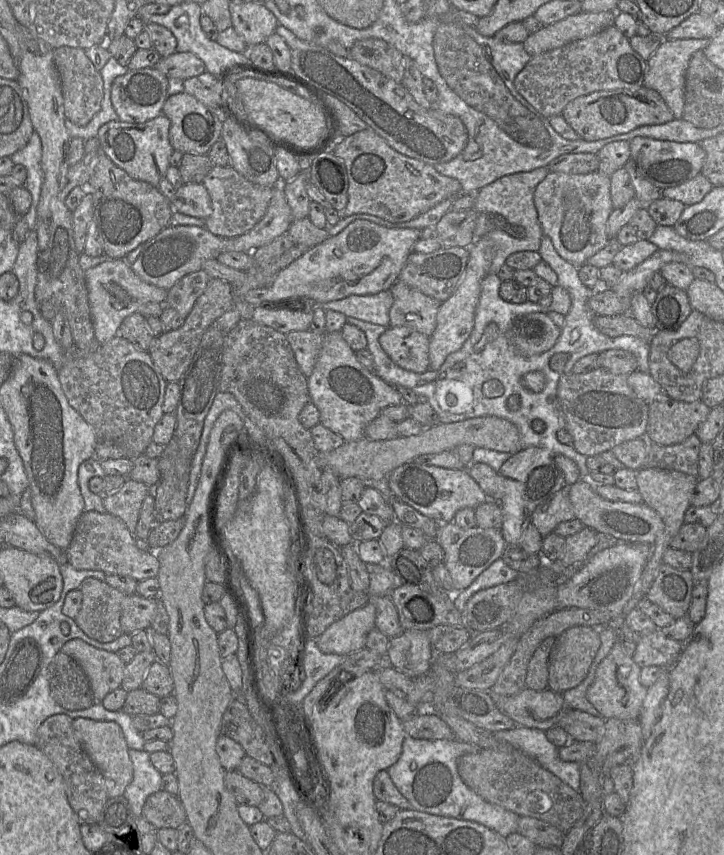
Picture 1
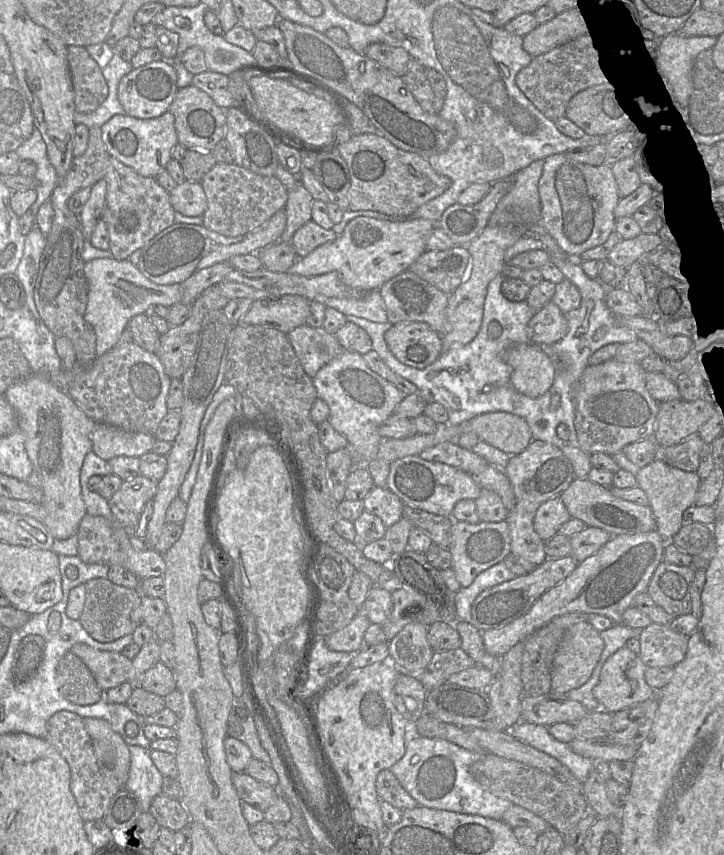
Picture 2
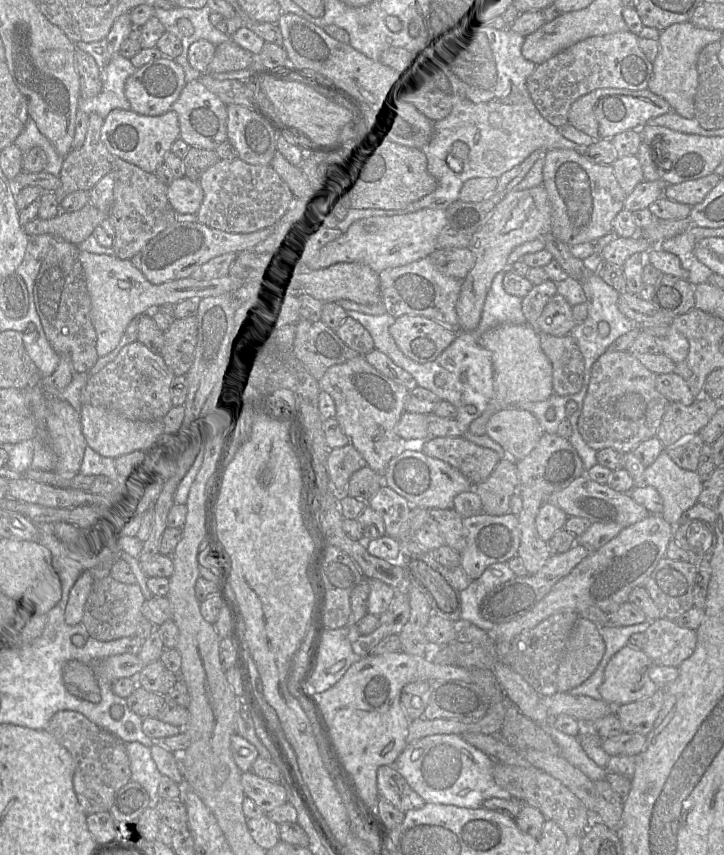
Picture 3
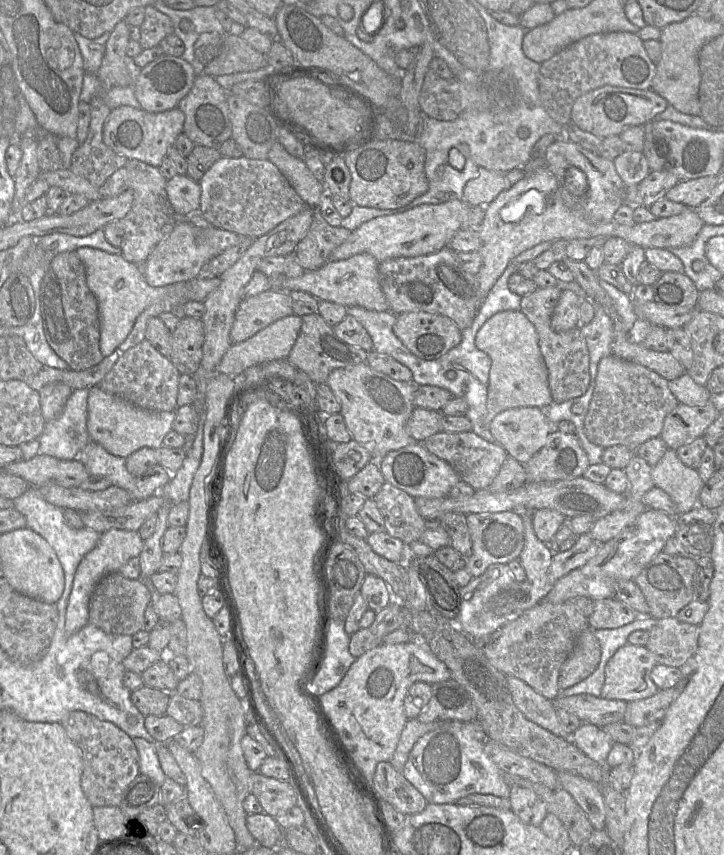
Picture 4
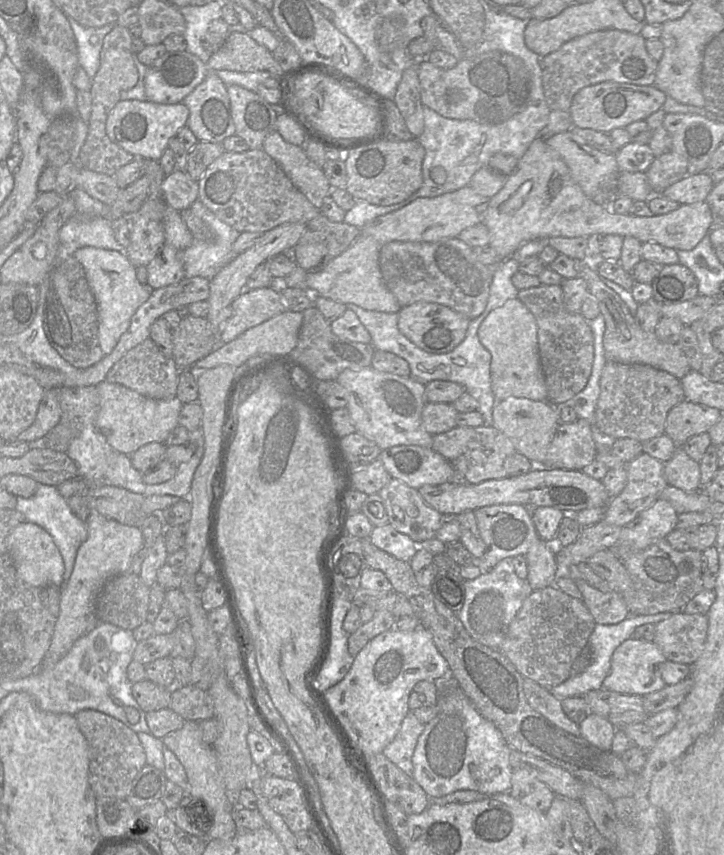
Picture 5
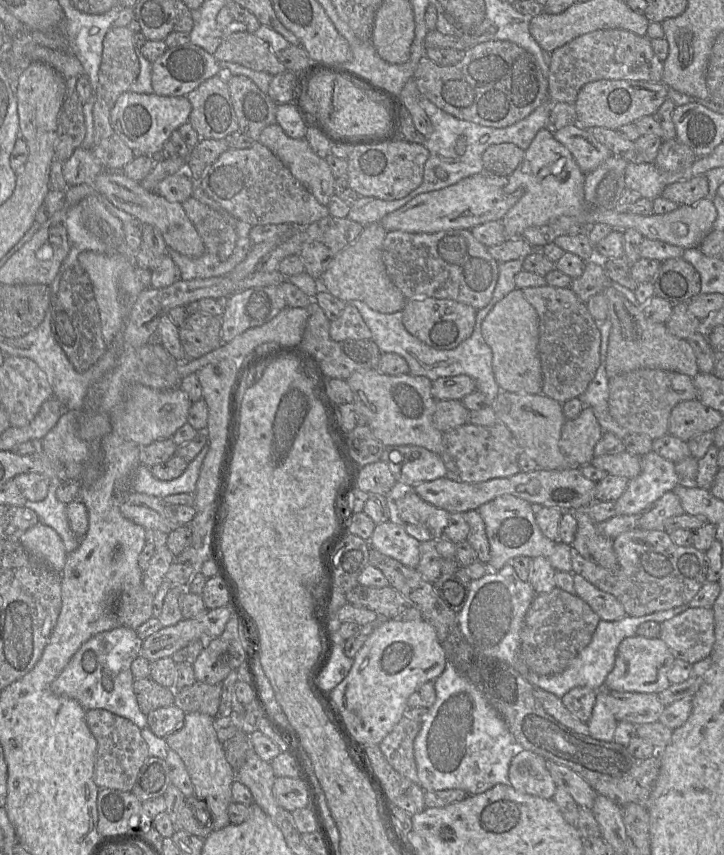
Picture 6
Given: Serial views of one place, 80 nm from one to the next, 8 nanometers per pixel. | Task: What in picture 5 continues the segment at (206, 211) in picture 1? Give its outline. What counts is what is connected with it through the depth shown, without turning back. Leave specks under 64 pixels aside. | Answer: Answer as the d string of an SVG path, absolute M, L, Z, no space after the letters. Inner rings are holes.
M176 170L171 174L166 175L162 182L161 188L167 205L179 212L190 208L198 199L199 195L198 181L193 180L186 171Z

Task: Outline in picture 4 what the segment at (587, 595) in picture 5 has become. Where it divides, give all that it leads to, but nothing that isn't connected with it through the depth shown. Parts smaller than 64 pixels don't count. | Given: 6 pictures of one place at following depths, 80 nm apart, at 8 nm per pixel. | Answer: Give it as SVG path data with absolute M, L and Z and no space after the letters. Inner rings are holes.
M616 597L593 601L593 613L588 618L593 629L614 629L638 618L638 612Z

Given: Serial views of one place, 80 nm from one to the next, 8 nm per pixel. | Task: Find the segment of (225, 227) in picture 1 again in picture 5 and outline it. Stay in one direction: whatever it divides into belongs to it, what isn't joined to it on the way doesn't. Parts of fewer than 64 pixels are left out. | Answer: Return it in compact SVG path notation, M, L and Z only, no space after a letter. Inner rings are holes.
M262 149L224 152L198 180L198 199L221 221L238 232L267 232L284 223L308 223L321 214Z

